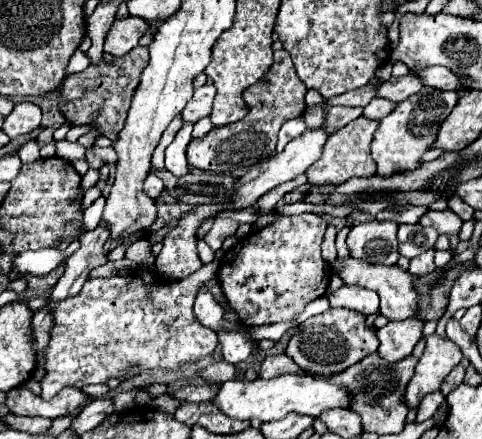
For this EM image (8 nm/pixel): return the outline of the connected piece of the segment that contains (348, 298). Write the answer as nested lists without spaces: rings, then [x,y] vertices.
[[[342,286],[336,292],[328,292],[328,300],[332,308],[348,308],[364,316],[376,314],[378,304],[380,304],[376,292],[368,288],[360,288],[360,286]]]

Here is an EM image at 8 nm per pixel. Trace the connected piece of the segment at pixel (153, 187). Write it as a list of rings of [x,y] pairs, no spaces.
[[[150,174],[150,176],[144,180],[144,194],[156,200],[162,192],[164,192],[164,184],[162,184],[162,180],[160,180],[158,176]]]

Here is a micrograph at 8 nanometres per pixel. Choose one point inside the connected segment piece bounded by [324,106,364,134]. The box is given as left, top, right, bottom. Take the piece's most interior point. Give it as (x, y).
(339, 115)

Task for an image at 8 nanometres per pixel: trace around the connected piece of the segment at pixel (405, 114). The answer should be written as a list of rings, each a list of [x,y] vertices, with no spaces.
[[[424,88],[422,92],[410,96],[408,100],[400,102],[392,114],[380,120],[380,126],[374,134],[372,142],[372,158],[378,166],[380,176],[390,176],[392,172],[406,172],[420,168],[420,160],[424,152],[428,152],[438,136],[438,130],[444,122],[444,118],[452,112],[456,106],[458,94],[448,90],[436,90],[436,88]]]

